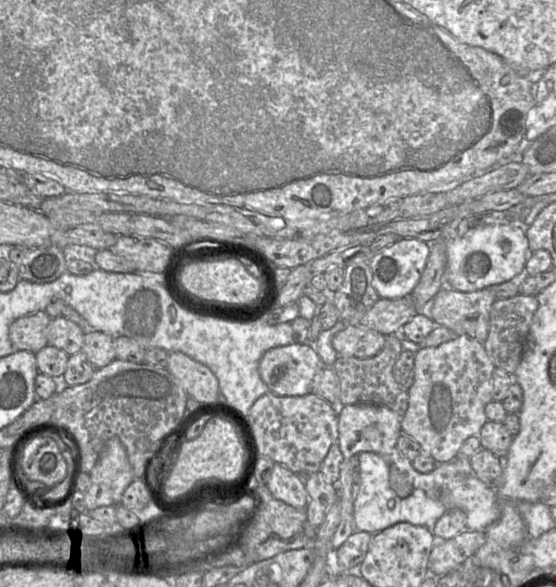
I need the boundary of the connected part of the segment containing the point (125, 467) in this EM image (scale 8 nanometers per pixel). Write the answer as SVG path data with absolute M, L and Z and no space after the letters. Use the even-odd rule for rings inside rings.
M118 437L107 441L89 474L91 486L85 493L88 511L121 504L122 495L134 477L125 447Z

